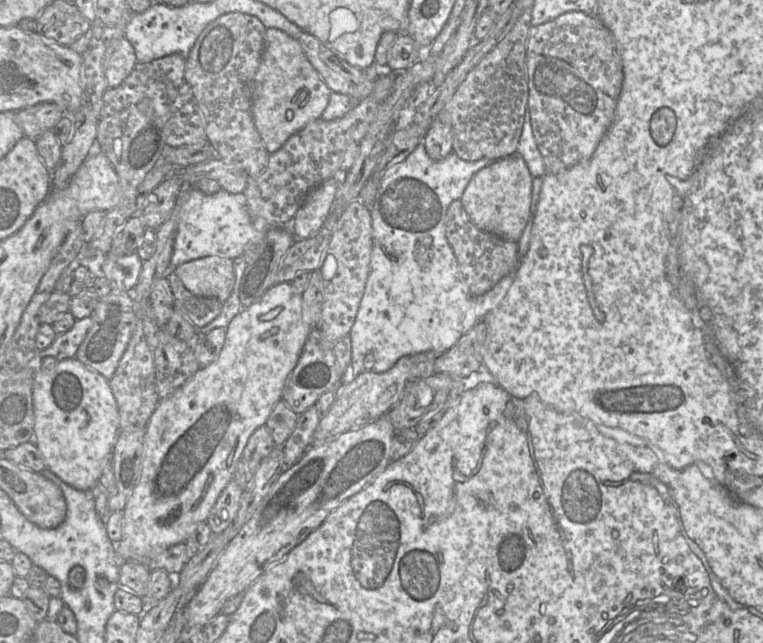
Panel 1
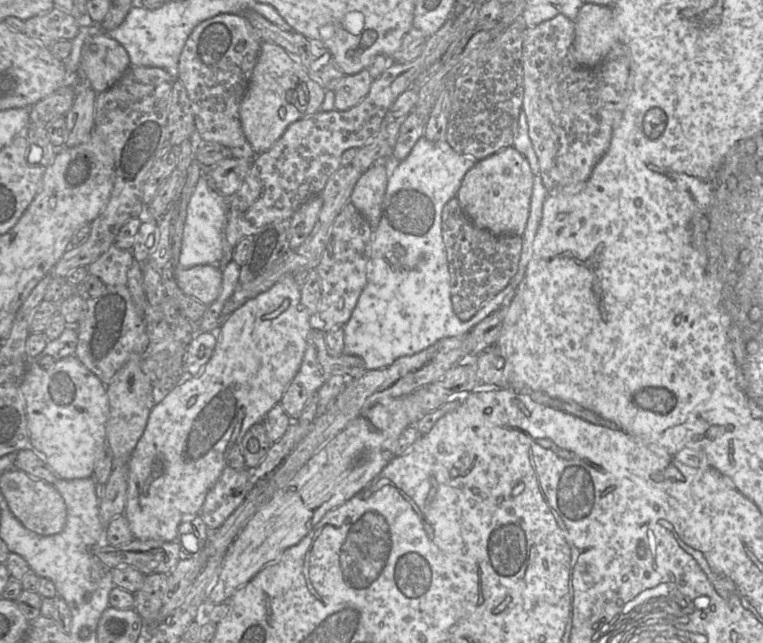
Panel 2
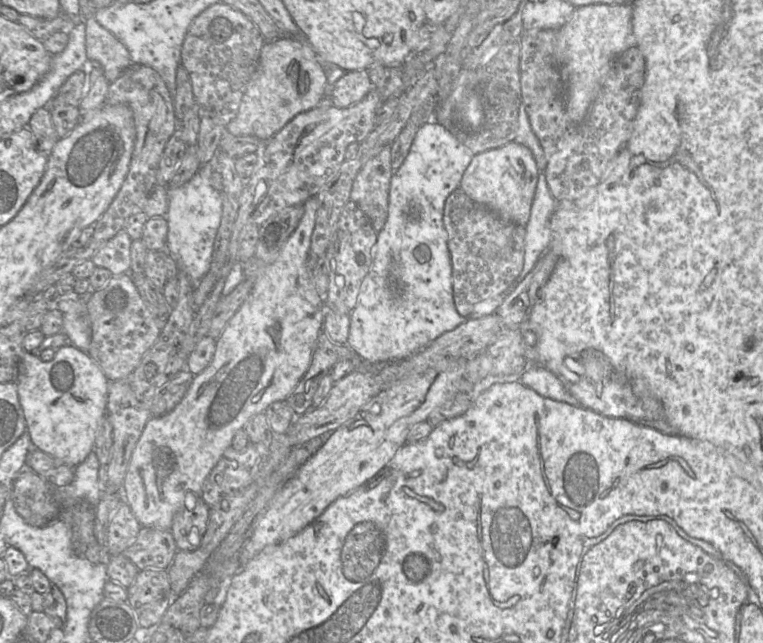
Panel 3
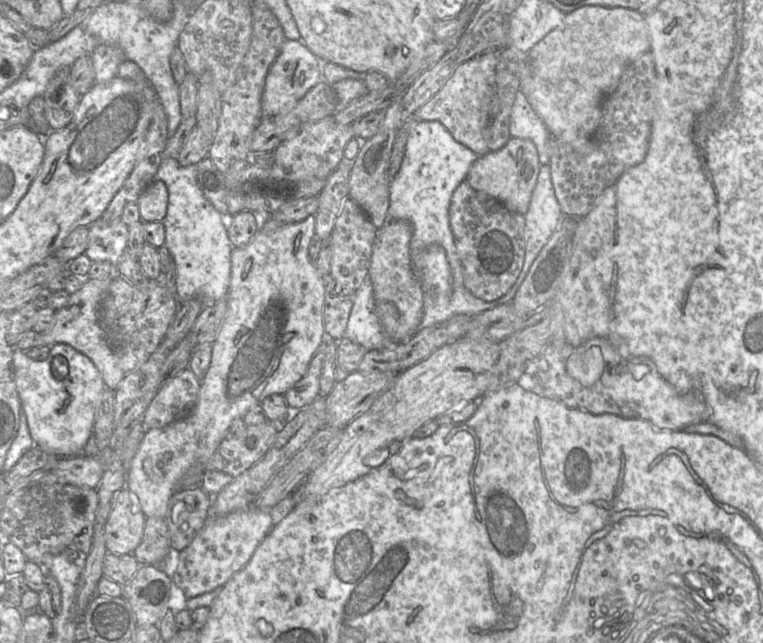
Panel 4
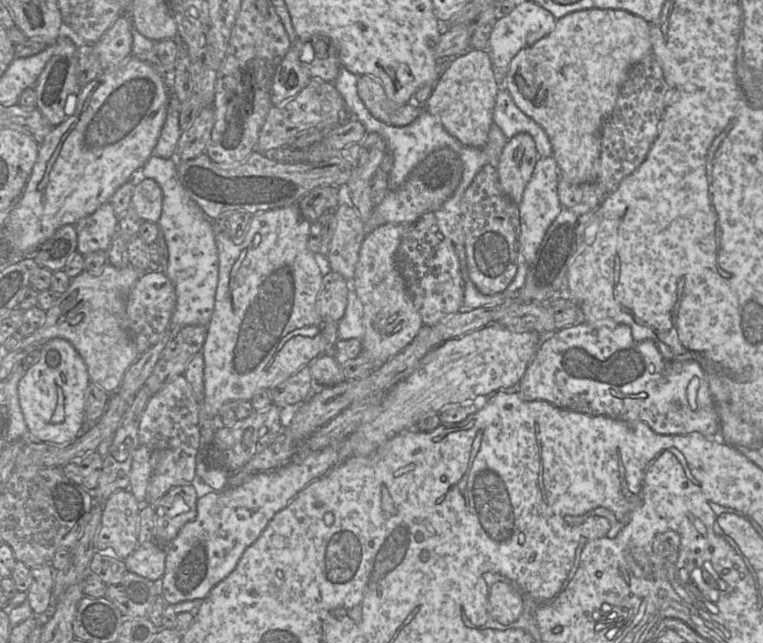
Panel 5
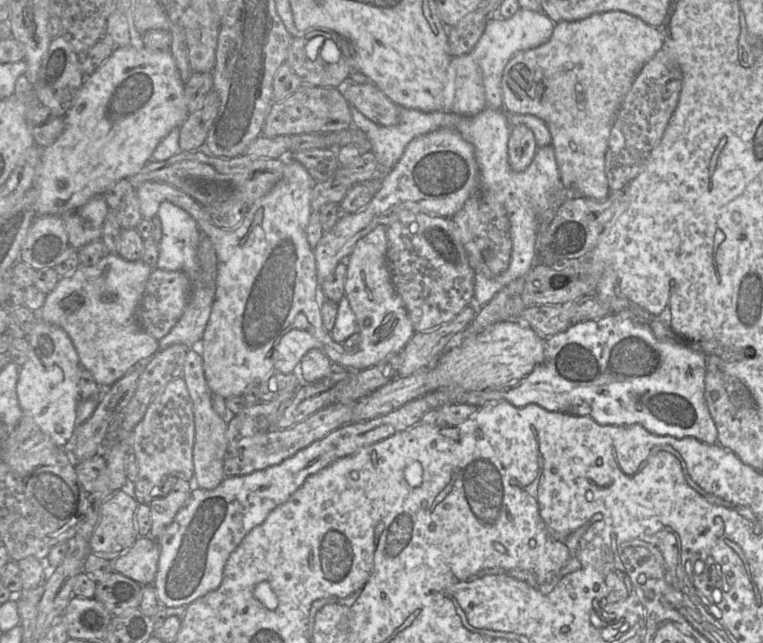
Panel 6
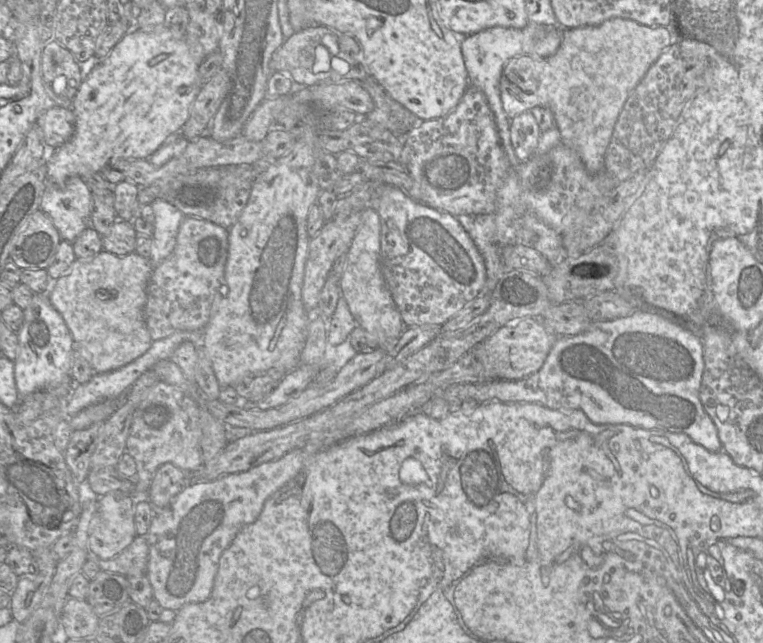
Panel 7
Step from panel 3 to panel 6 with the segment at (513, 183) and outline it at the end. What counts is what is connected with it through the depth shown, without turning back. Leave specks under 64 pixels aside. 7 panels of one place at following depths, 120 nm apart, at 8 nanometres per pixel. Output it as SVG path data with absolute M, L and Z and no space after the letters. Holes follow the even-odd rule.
M516 125L511 129L508 142L508 162L515 172L524 171L532 162L537 152L533 132L525 125Z

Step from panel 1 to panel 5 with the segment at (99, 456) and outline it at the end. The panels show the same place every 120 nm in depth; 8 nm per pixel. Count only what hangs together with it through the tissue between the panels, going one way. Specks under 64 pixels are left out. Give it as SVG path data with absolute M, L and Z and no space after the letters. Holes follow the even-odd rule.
M53 338L42 345L39 361L30 366L18 383L18 399L29 437L62 444L74 440L85 420L85 391L90 383L87 366L73 345Z

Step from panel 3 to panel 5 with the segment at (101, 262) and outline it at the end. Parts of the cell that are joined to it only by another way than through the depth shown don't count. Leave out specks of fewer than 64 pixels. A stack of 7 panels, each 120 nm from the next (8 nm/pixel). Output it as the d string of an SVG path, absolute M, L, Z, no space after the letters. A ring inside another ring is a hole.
M109 202L95 212L79 220L74 226L77 231L77 251L83 256L98 250L108 250L112 238L118 232L118 217Z

